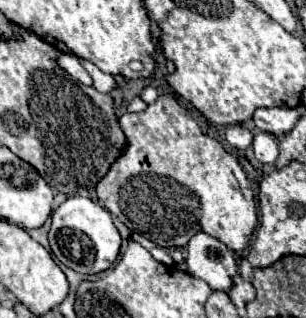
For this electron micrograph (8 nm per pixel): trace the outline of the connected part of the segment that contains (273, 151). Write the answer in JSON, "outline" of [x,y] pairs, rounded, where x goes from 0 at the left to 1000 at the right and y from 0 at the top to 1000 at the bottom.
{"outline":[[[840,415],[833,440],[827,440],[827,484],[846,509],[866,516],[899,516],[905,491],[912,491],[912,459],[905,440],[886,421],[866,415]]]}

